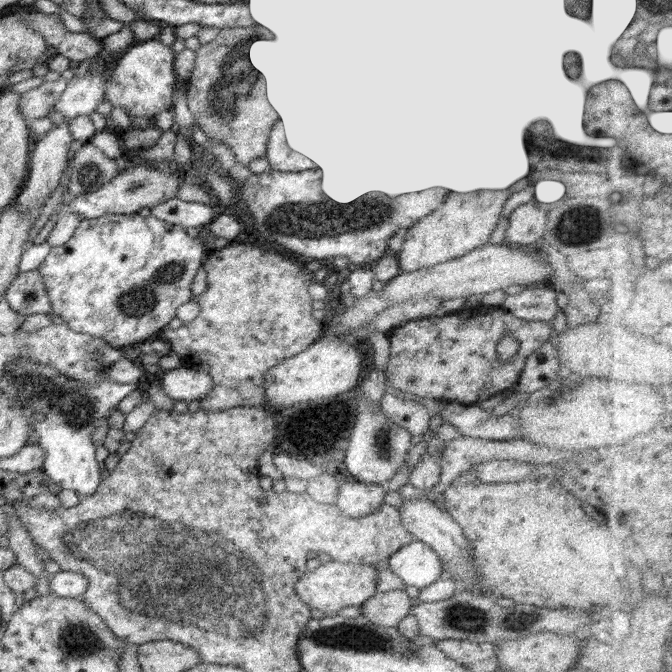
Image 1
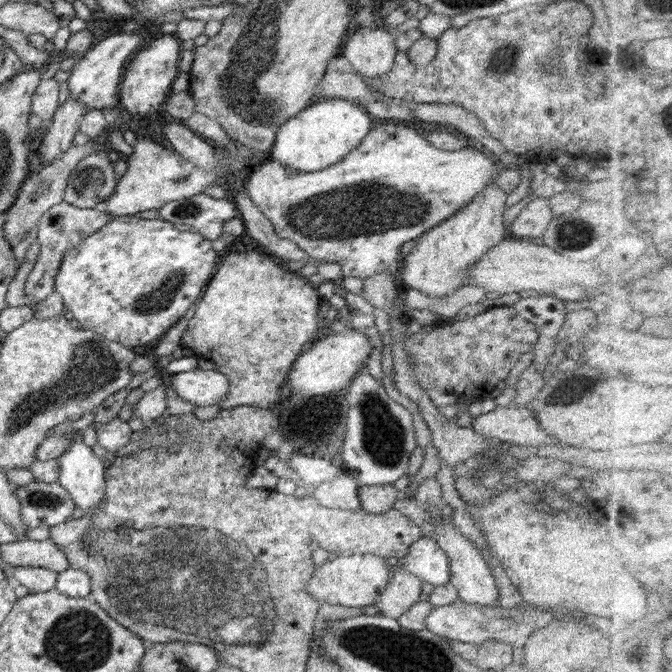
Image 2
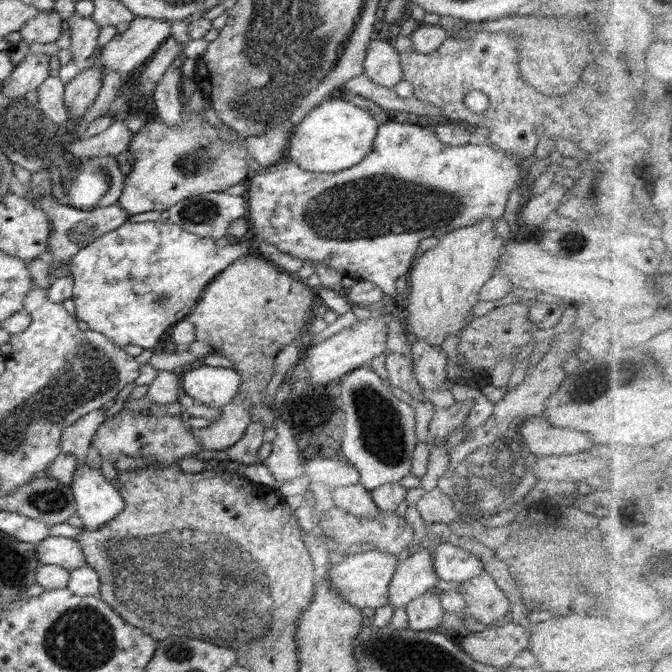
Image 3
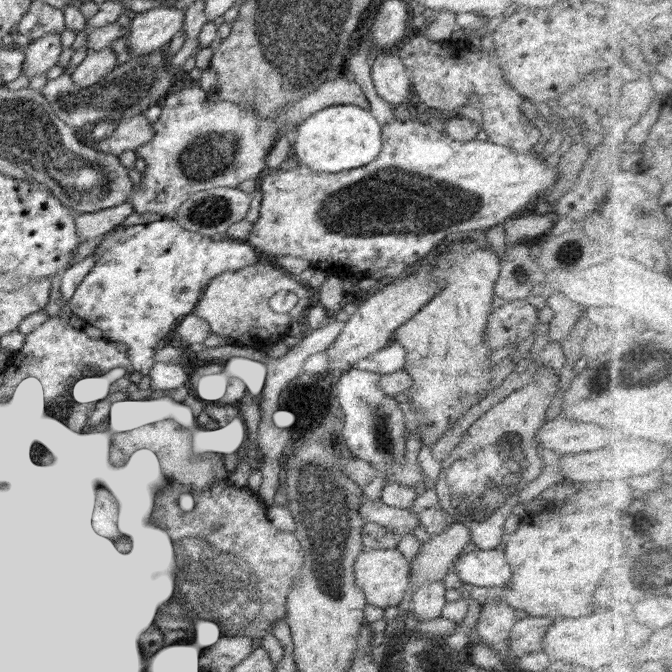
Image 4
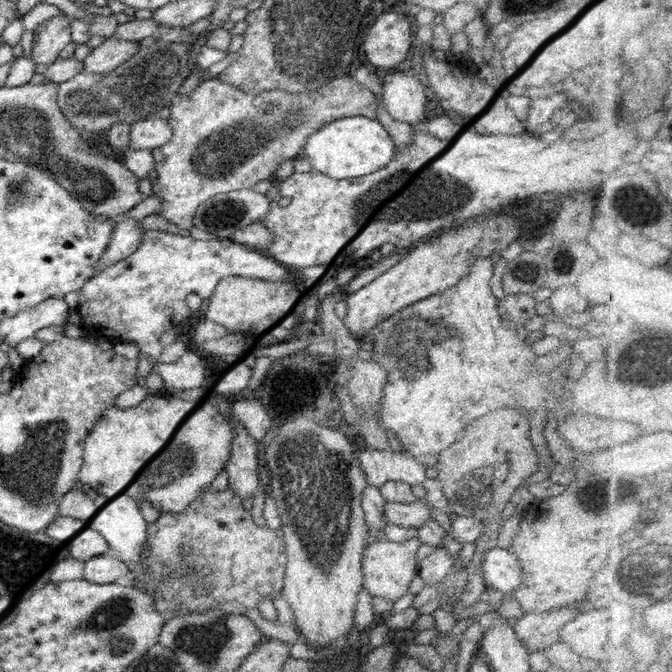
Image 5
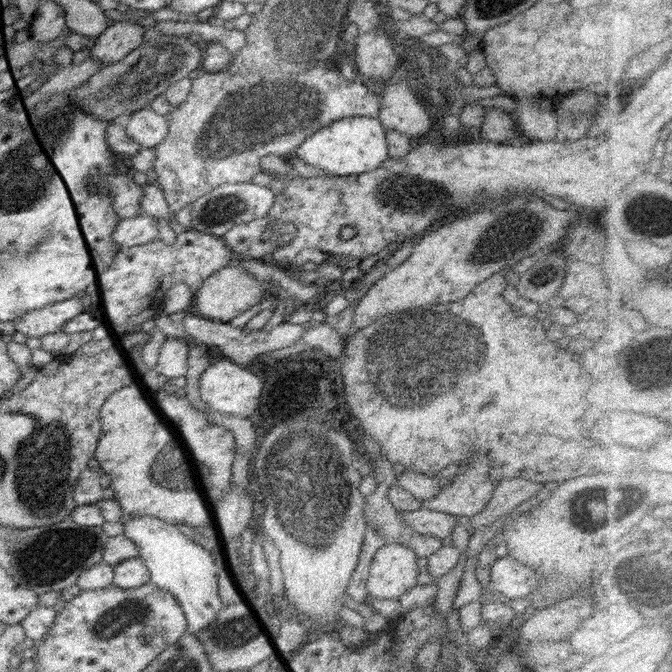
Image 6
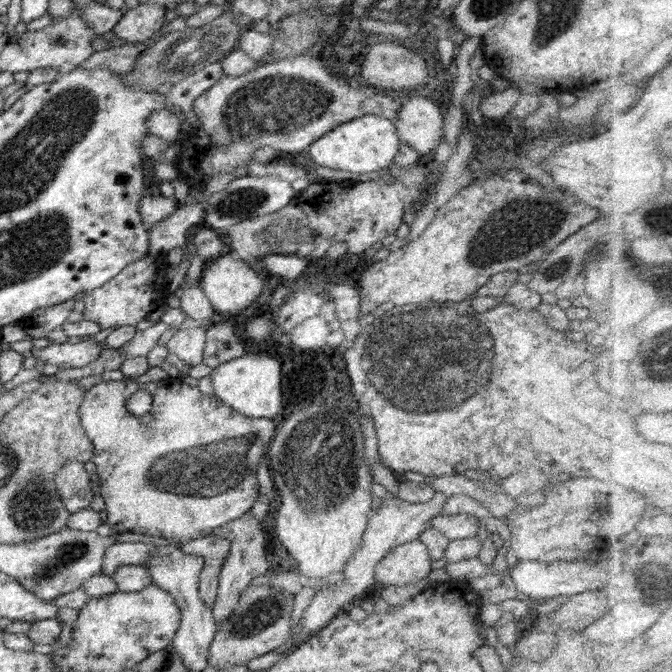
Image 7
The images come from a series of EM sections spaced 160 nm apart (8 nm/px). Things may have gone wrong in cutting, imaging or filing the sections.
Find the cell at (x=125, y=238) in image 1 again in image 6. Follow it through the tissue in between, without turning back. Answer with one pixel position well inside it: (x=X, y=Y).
(x=130, y=292)

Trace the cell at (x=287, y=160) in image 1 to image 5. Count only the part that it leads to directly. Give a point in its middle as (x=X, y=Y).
(x=353, y=146)

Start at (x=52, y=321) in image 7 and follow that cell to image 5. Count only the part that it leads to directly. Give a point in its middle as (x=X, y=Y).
(x=24, y=325)

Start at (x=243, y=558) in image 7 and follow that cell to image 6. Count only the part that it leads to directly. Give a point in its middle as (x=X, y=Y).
(x=233, y=512)

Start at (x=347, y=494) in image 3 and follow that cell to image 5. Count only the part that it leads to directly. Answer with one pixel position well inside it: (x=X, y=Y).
(x=410, y=515)

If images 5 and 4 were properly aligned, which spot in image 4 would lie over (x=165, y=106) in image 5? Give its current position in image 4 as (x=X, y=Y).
(x=161, y=102)

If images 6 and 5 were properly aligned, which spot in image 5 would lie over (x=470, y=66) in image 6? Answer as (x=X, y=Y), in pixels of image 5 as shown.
(x=482, y=72)

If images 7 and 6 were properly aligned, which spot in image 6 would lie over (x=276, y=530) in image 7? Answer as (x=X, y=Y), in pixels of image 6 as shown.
(x=264, y=535)

